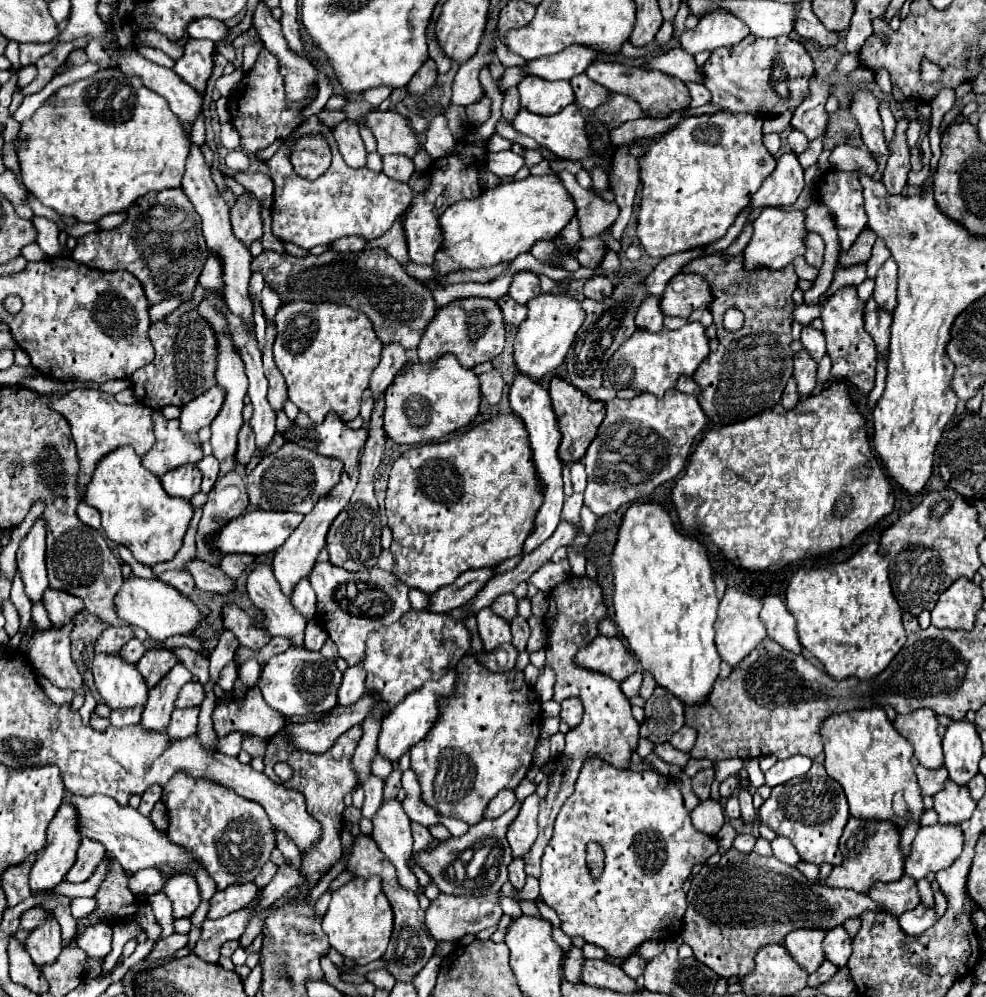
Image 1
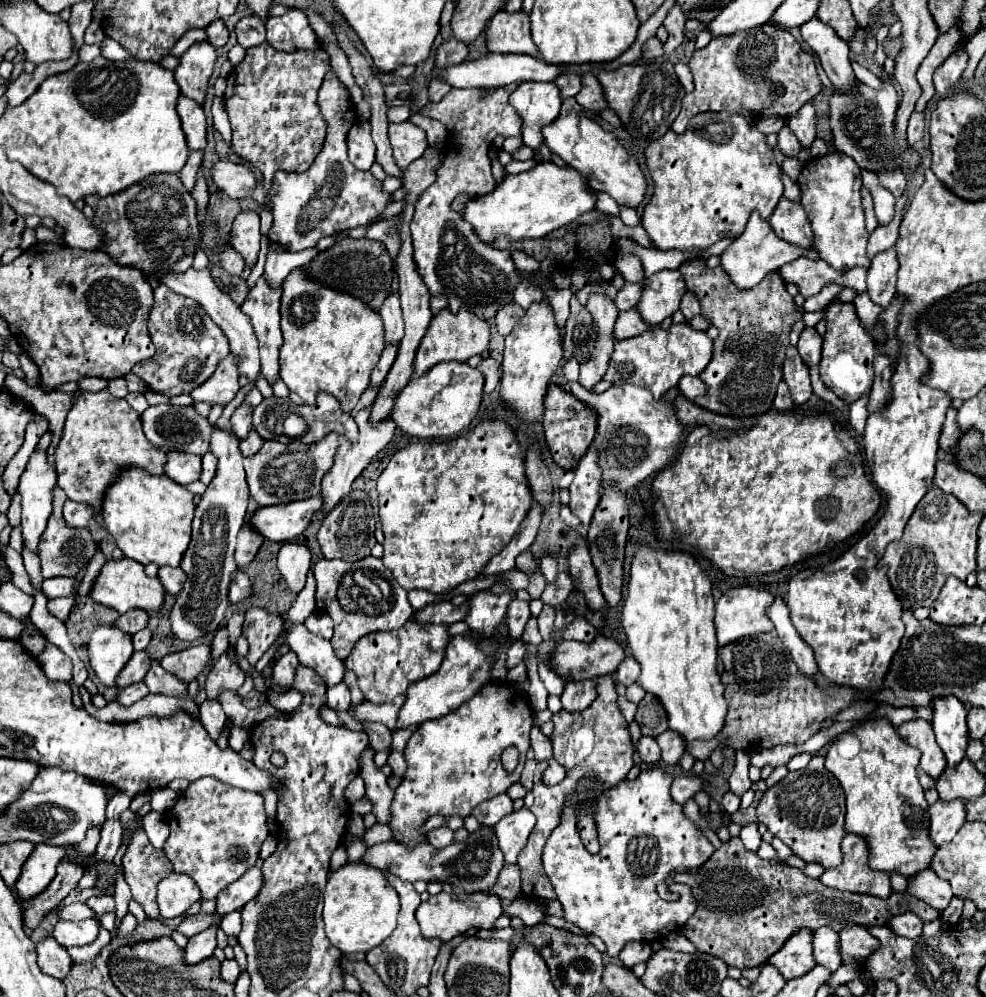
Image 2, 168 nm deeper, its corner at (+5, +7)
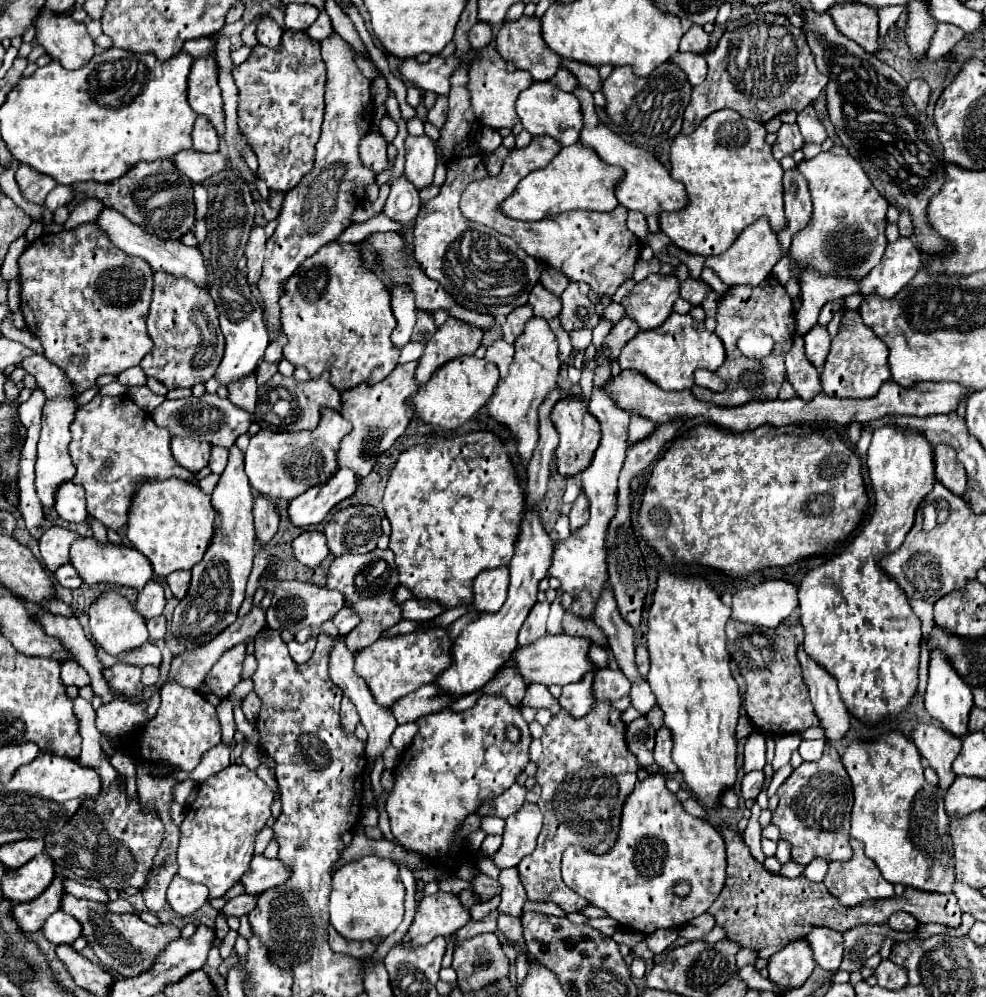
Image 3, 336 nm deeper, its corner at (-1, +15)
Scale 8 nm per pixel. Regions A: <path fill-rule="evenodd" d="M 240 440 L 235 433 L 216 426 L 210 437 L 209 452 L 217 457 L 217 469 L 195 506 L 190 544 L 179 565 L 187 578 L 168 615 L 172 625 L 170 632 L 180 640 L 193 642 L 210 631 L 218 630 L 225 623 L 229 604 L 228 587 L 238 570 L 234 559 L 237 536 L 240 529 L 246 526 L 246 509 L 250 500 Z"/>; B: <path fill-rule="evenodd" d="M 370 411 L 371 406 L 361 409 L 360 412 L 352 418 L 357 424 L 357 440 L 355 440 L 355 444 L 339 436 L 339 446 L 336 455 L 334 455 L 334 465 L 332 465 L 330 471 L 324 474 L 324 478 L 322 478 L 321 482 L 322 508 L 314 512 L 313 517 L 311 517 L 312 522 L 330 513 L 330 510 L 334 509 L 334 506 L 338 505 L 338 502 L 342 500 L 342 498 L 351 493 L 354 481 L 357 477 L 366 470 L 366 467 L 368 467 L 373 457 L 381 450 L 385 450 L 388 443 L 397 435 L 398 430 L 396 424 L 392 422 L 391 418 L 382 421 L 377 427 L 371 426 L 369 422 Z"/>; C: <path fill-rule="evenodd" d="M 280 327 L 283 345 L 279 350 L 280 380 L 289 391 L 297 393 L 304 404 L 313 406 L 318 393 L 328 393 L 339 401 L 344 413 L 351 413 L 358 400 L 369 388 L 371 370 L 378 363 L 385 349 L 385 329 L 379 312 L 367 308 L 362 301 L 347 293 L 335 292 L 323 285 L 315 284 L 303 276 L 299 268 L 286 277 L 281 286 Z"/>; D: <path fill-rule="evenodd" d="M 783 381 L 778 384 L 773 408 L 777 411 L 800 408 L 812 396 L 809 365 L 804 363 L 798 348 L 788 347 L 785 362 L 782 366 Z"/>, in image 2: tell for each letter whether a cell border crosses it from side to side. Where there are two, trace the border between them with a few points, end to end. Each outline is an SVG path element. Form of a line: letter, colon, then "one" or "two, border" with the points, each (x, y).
A: one
B: one
C: one
D: two, border (783, 381), (787, 384), (789, 394), (796, 406)

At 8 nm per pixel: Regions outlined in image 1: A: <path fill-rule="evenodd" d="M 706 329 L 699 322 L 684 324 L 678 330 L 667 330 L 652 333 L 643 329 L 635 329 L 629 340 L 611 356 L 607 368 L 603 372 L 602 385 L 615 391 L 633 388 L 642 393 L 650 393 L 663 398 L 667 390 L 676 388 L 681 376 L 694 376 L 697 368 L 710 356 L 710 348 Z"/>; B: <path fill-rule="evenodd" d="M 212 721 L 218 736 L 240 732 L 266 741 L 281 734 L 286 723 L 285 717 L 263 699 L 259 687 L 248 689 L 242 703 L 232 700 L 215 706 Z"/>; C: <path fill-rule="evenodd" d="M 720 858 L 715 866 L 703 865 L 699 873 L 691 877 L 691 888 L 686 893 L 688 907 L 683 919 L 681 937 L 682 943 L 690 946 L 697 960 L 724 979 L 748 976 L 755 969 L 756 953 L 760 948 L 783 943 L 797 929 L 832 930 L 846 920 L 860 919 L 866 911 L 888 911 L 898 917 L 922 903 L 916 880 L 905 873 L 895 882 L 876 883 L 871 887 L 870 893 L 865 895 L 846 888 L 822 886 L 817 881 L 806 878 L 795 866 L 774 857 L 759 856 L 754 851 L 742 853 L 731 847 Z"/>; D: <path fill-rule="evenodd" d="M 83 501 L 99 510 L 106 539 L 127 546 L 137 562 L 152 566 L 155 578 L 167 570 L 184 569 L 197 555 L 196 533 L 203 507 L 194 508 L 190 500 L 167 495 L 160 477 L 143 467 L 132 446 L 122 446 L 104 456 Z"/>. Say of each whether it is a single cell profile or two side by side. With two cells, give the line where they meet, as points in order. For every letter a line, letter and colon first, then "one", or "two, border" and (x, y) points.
A: one
B: one
C: two, border (868, 894), (877, 903), (886, 910)
D: two, border (194, 508), (182, 537), (181, 546), (171, 559), (152, 566)

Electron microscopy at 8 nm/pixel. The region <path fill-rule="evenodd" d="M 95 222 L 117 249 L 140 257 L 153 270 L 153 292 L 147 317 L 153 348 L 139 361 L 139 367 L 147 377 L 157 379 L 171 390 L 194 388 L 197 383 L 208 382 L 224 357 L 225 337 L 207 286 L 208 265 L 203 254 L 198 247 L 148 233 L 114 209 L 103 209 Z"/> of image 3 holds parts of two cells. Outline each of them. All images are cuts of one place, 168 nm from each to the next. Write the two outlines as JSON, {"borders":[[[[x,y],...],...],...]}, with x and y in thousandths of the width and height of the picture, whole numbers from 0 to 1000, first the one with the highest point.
{"borders":[[[[112,209],[104,210],[96,223],[101,231],[110,235],[110,239],[119,250],[124,250],[131,257],[142,258],[143,261],[150,264],[155,273],[167,272],[177,278],[189,278],[199,286],[211,288],[209,281],[211,266],[208,265],[206,255],[201,248],[186,246],[182,241],[166,240],[152,235],[145,228],[131,222],[126,215]]],[[[155,273],[149,332],[155,349],[141,362],[141,368],[149,378],[159,380],[169,390],[197,389],[200,384],[211,383],[227,358],[228,338],[212,289],[199,286],[189,278]]]]}

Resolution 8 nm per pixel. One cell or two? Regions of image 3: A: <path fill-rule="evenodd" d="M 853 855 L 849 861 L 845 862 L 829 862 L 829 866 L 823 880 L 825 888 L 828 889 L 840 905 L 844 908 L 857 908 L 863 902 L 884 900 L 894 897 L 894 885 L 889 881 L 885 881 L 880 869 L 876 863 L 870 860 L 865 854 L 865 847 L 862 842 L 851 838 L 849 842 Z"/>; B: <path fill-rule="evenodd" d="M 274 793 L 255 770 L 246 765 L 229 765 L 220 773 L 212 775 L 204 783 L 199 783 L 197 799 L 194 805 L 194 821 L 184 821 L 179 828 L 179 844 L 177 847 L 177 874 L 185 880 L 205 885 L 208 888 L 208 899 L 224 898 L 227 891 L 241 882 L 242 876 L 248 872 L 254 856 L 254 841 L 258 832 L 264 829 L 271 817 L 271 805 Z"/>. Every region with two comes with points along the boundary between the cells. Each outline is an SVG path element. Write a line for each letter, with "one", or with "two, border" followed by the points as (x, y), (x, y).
A: one
B: one

